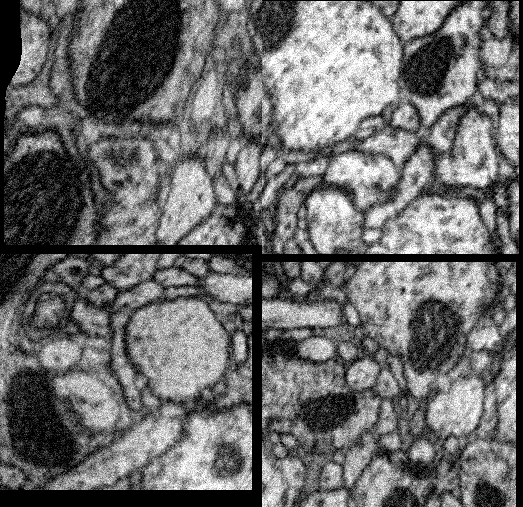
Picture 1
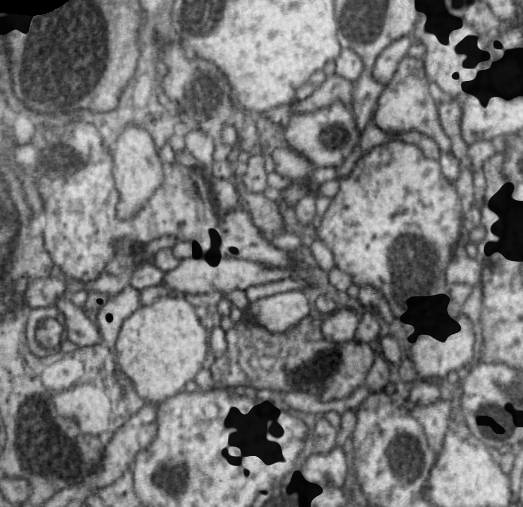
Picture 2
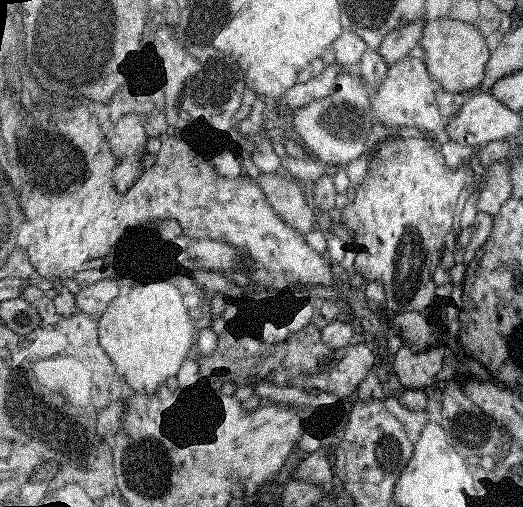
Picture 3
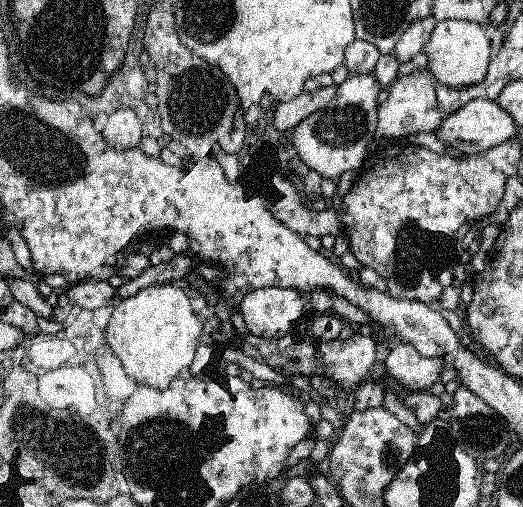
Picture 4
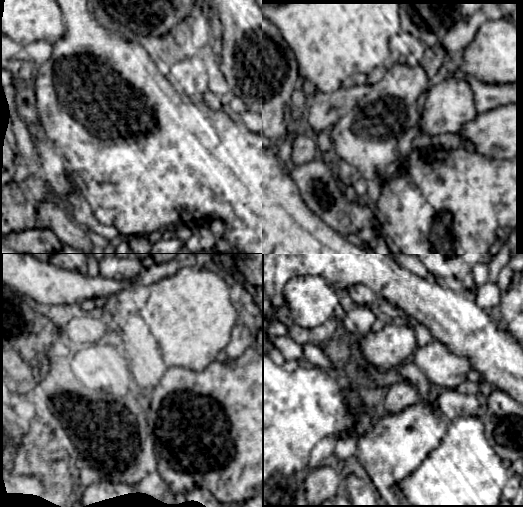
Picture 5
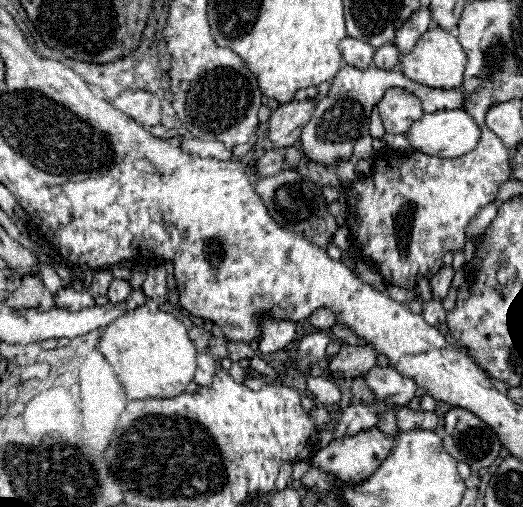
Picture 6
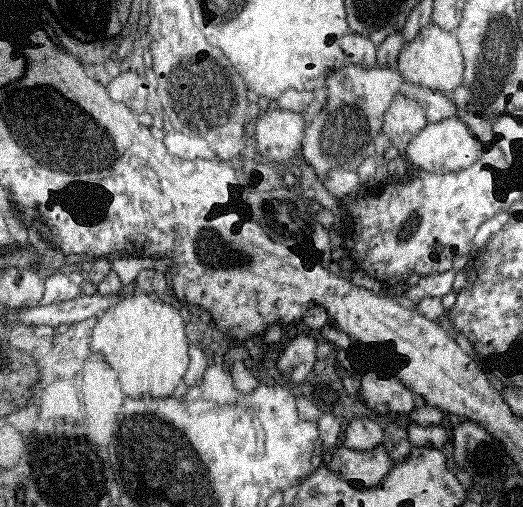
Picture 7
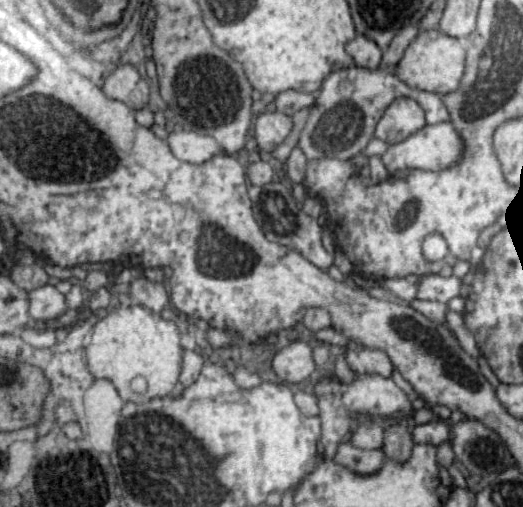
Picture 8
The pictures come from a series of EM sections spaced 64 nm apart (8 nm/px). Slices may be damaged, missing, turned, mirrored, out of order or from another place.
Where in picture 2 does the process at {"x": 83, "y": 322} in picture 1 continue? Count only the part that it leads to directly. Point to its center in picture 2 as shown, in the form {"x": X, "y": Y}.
{"x": 84, "y": 332}

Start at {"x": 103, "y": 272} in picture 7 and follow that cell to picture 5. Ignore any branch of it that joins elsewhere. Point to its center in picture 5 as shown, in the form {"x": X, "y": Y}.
{"x": 139, "y": 248}

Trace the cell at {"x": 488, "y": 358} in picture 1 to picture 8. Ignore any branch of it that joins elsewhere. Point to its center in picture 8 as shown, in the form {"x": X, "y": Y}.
{"x": 436, "y": 311}

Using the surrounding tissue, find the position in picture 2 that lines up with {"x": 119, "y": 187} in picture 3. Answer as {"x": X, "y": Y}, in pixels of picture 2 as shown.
{"x": 128, "y": 185}

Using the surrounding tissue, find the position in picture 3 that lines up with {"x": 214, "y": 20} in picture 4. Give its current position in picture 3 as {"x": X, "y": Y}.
{"x": 218, "y": 23}

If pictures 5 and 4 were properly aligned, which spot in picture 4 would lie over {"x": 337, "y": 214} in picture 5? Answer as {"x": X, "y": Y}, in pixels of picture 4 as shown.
{"x": 305, "y": 220}

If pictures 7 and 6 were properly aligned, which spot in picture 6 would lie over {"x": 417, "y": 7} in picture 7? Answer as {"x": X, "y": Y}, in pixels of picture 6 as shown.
{"x": 416, "y": 9}

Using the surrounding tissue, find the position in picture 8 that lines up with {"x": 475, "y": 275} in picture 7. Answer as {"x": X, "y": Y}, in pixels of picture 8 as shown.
{"x": 480, "y": 280}

